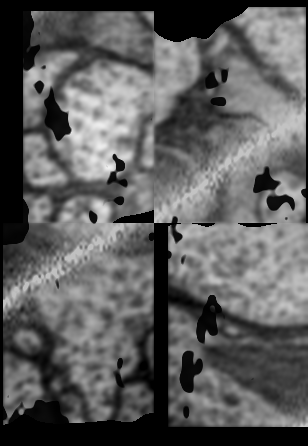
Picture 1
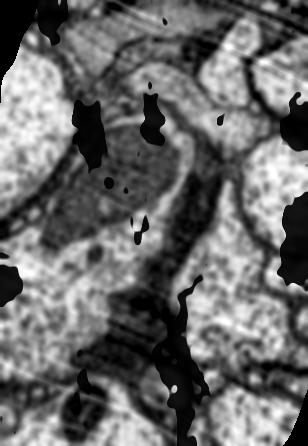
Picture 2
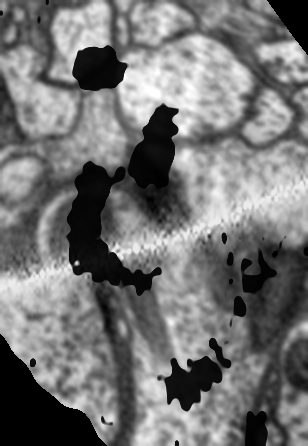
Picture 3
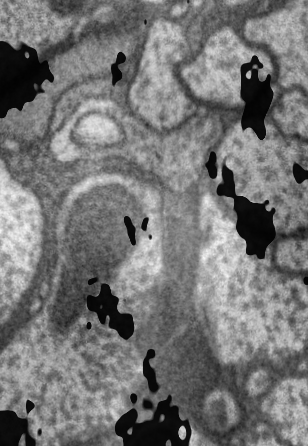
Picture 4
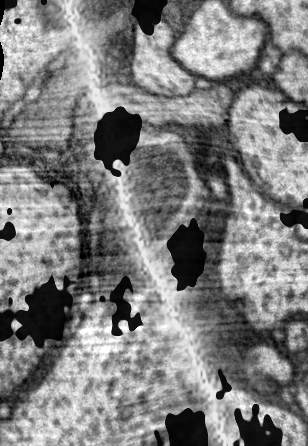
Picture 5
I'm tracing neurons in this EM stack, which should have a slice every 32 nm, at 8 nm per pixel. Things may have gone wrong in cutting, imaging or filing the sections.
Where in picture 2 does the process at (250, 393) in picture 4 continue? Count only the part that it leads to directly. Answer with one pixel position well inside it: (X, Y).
(212, 381)

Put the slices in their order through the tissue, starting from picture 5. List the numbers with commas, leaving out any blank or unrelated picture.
5, 2, 1, 4, 3

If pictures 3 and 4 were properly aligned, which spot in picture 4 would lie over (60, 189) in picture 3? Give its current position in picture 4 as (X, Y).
(120, 173)

